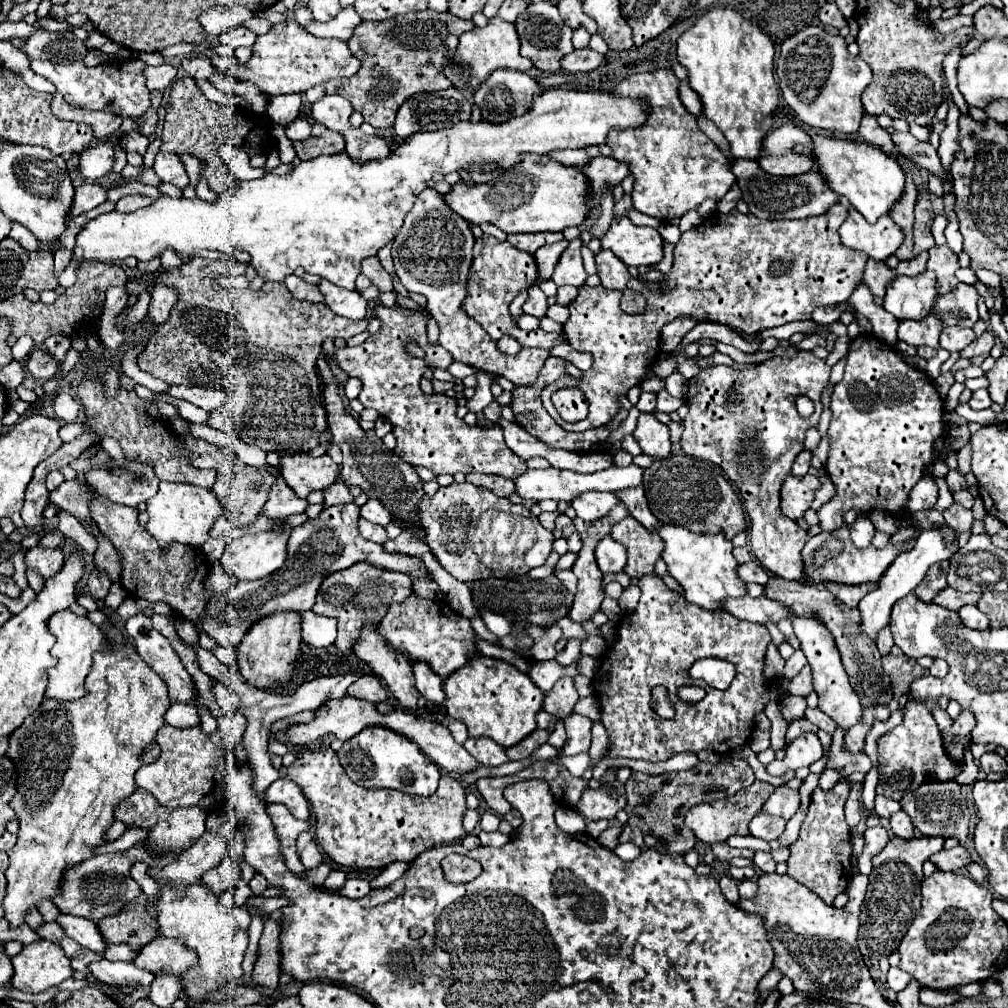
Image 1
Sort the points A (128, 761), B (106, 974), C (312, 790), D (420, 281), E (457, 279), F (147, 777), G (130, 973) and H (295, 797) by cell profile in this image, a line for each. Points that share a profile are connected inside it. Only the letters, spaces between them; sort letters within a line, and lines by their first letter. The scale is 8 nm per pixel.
A
B G
C
D E
F
H

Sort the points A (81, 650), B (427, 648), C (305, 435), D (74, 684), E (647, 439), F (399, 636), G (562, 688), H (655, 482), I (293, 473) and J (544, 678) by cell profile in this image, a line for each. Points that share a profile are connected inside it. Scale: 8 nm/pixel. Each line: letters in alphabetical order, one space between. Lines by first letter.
A D
B F
C
E
G
H
I
J

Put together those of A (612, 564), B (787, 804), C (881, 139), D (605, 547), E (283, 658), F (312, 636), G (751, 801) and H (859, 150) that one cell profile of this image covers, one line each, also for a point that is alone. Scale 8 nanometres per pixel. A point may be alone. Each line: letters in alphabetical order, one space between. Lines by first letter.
A D
B
C
E
F
G
H

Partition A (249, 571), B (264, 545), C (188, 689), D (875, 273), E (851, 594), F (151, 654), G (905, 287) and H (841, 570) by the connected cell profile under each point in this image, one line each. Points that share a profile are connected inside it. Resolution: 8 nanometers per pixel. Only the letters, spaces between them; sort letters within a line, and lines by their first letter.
A B
C F
D
E
G
H

